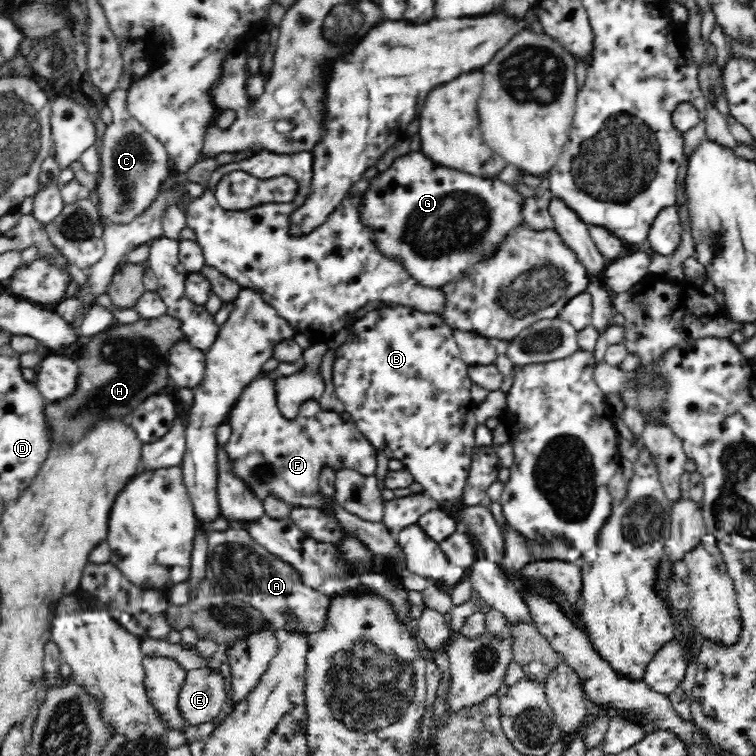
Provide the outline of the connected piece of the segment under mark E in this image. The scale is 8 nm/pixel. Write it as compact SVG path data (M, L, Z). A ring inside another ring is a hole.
M200 667L186 670L182 688L178 690L178 704L176 704L184 723L188 726L200 726L204 722L212 722L220 714L224 702L227 702L224 684L224 677L217 669Z

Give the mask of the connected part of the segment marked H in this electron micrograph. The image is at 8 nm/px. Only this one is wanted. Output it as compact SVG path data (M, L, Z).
M169 315L155 319L139 319L131 324L118 324L89 338L86 350L80 360L76 360L76 386L70 396L64 396L56 402L44 402L44 423L50 437L52 449L73 445L81 441L96 423L110 419L128 419L131 412L145 399L156 394L160 388L168 384L168 359L173 346L185 340L182 321Z

